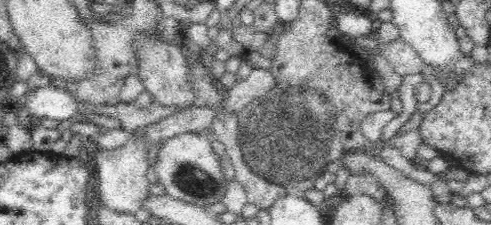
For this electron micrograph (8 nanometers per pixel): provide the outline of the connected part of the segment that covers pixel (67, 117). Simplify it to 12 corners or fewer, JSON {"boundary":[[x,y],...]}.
{"boundary":[[62,88],[34,90],[24,104],[40,122],[66,126],[76,114],[76,98]]}

